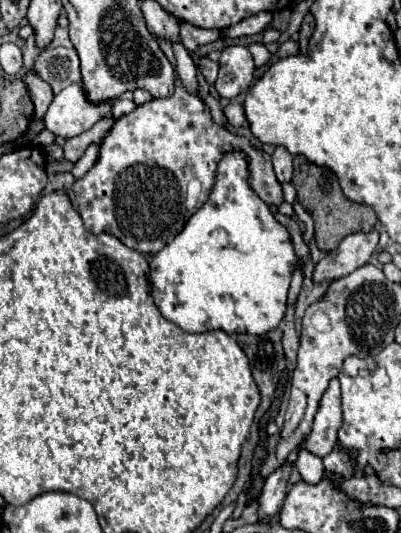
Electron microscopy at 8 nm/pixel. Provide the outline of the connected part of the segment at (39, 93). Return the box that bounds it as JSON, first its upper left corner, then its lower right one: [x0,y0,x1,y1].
[26,72,54,118]

